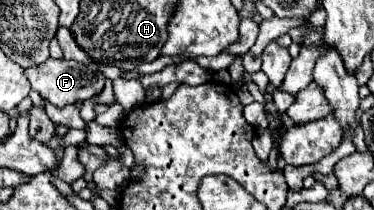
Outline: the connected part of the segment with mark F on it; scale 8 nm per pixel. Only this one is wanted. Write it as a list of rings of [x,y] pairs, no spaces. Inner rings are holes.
[[[49,58],[41,66],[27,68],[25,74],[27,74],[33,90],[37,90],[43,98],[47,98],[51,104],[55,104],[59,108],[63,108],[67,104],[77,104],[77,102],[89,100],[89,98],[101,94],[103,88],[105,88],[103,72],[99,72],[93,66],[81,64],[81,62],[73,62],[73,60],[53,60],[53,58]]]

